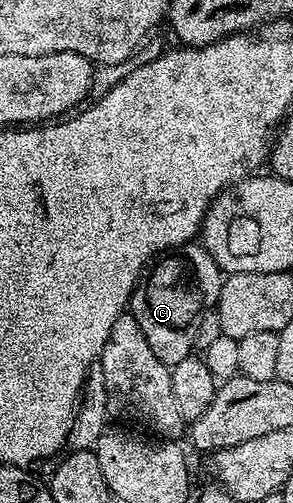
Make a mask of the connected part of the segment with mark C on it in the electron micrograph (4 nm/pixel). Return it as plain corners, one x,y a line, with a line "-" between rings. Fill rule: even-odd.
200,244
176,246
145,269
132,293
130,313
138,320
138,328
142,328
150,349
162,364
171,368
178,360
193,357
198,324
215,307
221,281
220,265

